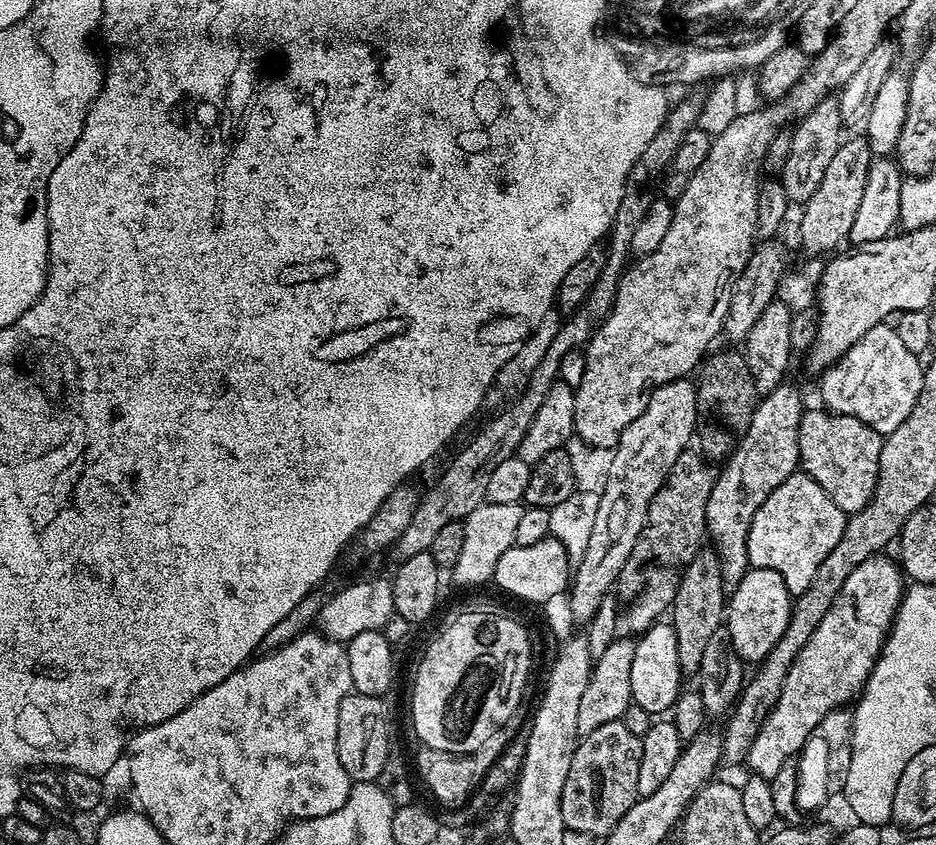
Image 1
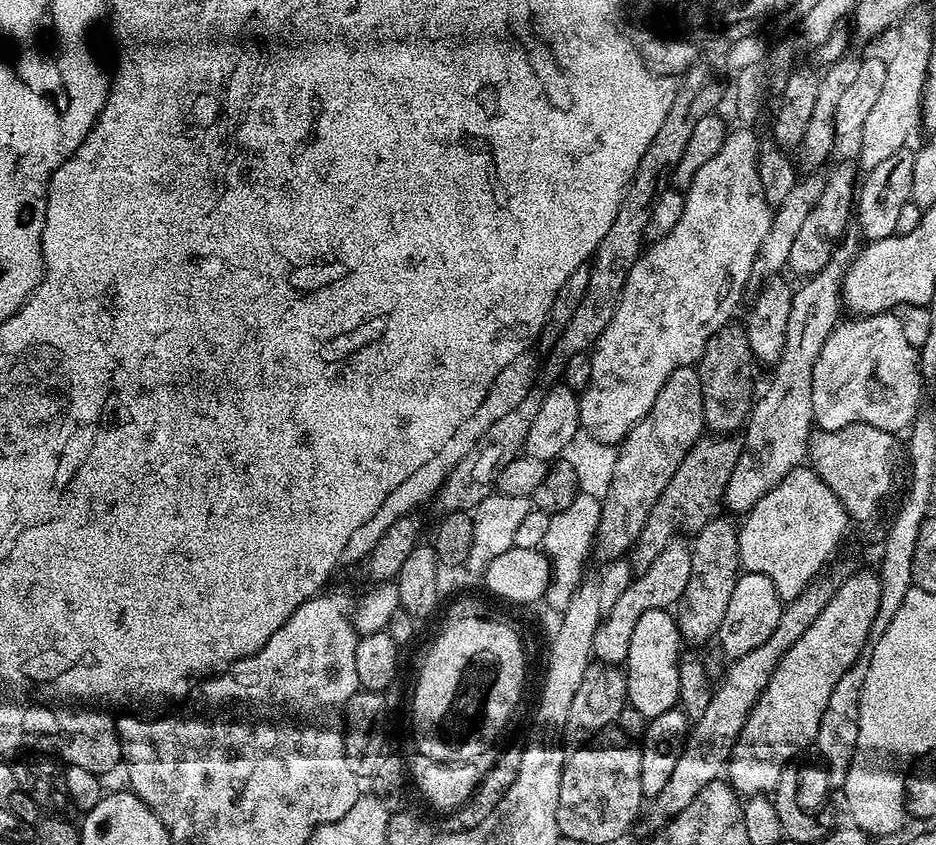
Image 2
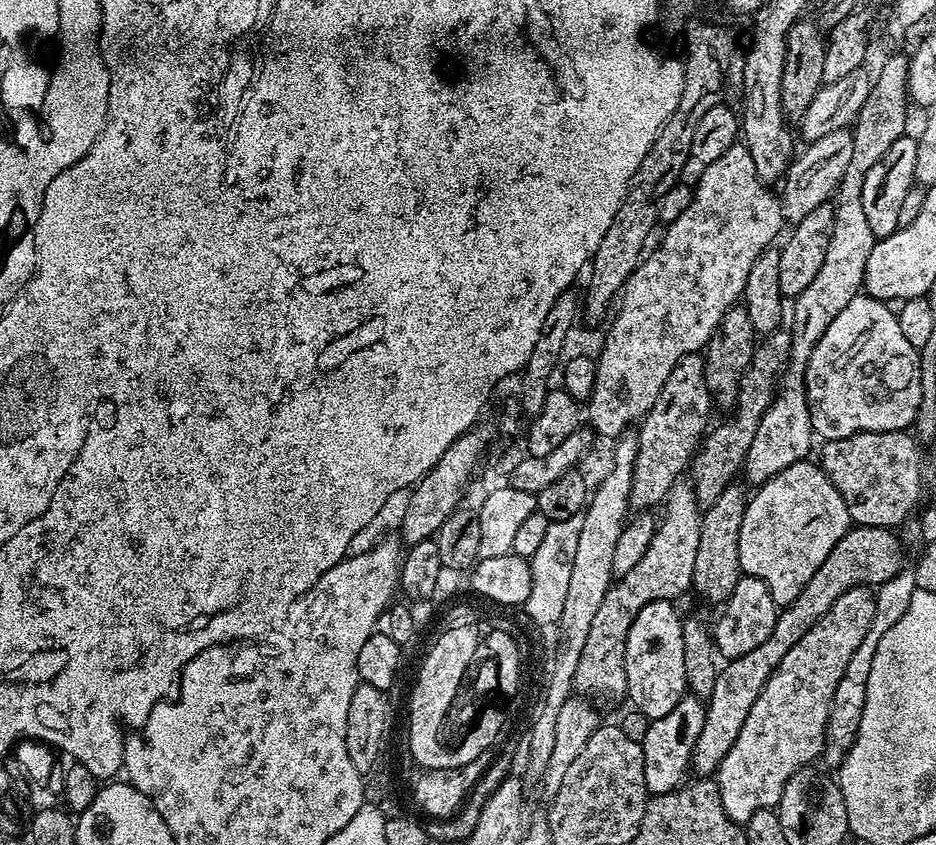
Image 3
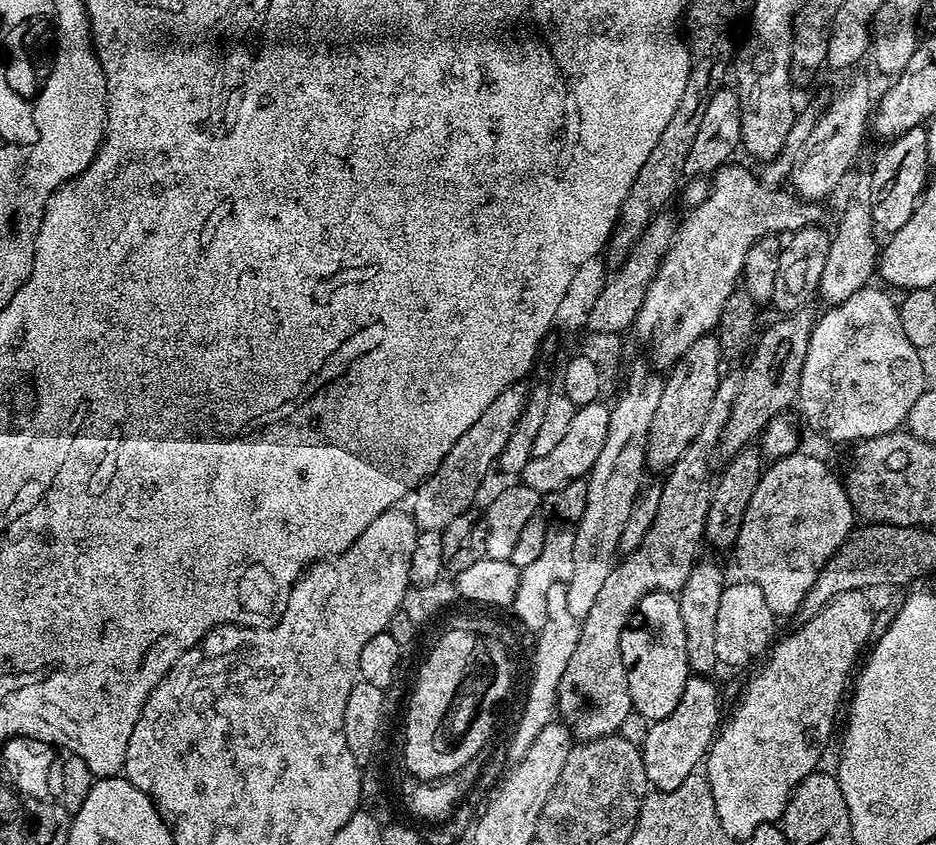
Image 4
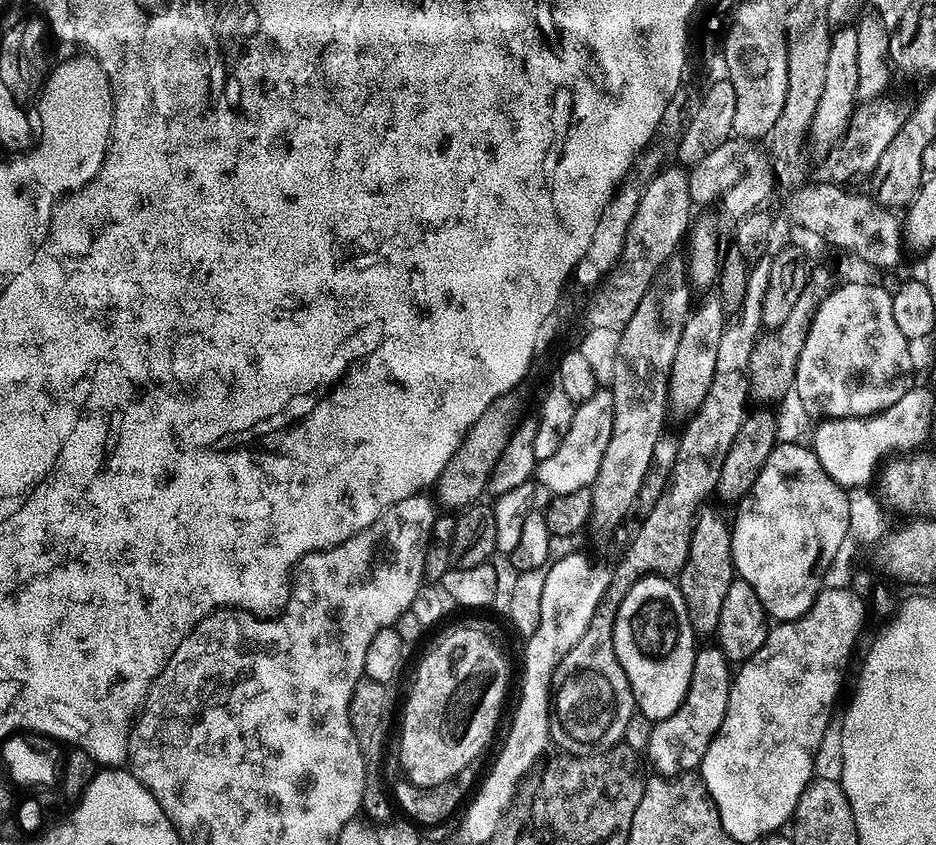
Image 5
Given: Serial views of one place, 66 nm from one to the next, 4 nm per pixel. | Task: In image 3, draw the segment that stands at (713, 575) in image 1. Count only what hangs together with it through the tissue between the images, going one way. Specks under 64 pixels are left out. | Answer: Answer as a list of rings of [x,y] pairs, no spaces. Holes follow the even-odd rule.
[[[733,482],[718,494],[710,507],[703,509],[700,518],[700,533],[698,534],[698,554],[694,558],[694,578],[692,588],[704,600],[716,606],[723,605],[730,598],[734,586],[738,586],[742,575],[740,559],[738,558],[738,534],[742,530],[744,507],[750,499],[749,493],[744,493],[745,485]]]

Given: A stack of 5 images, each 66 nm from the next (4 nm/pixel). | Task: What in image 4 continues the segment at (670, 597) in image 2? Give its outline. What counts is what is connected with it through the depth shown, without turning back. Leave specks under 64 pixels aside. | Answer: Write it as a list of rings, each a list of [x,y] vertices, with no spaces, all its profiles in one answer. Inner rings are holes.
[[[721,375],[718,390],[714,390],[714,402],[710,402],[710,414],[706,414],[706,422],[702,422],[702,430],[698,430],[698,438],[694,438],[694,442],[690,442],[690,446],[684,451],[682,458],[675,460],[663,477],[658,514],[655,515],[654,524],[650,526],[646,538],[642,540],[642,544],[636,550],[625,555],[616,567],[610,570],[606,582],[602,585],[602,591],[598,593],[598,598],[594,598],[594,606],[590,606],[590,614],[586,614],[586,618],[580,621],[578,646],[574,646],[574,654],[570,657],[570,662],[562,674],[562,682],[558,682],[558,694],[556,695],[559,719],[567,724],[568,731],[577,741],[597,740],[603,736],[617,735],[626,714],[634,711],[626,682],[626,666],[622,662],[620,639],[624,633],[624,627],[628,625],[628,619],[632,617],[632,613],[638,606],[638,602],[651,592],[679,593],[686,578],[690,578],[690,570],[701,555],[700,544],[705,543],[704,527],[706,526],[706,514],[708,513],[708,503],[712,497],[714,480],[712,455],[714,457],[717,455],[720,436],[724,433],[726,426],[726,418],[730,418],[734,398],[738,398],[739,385],[739,375]]]

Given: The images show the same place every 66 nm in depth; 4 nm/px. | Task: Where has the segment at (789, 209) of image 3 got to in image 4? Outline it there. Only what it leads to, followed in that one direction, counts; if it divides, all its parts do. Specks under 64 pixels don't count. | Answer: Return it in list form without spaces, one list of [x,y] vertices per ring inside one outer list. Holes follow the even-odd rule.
[[[856,76],[833,98],[826,112],[819,115],[812,133],[791,159],[791,191],[801,201],[820,200],[839,186],[857,158],[865,134],[868,134],[873,104],[869,80],[864,76]]]

